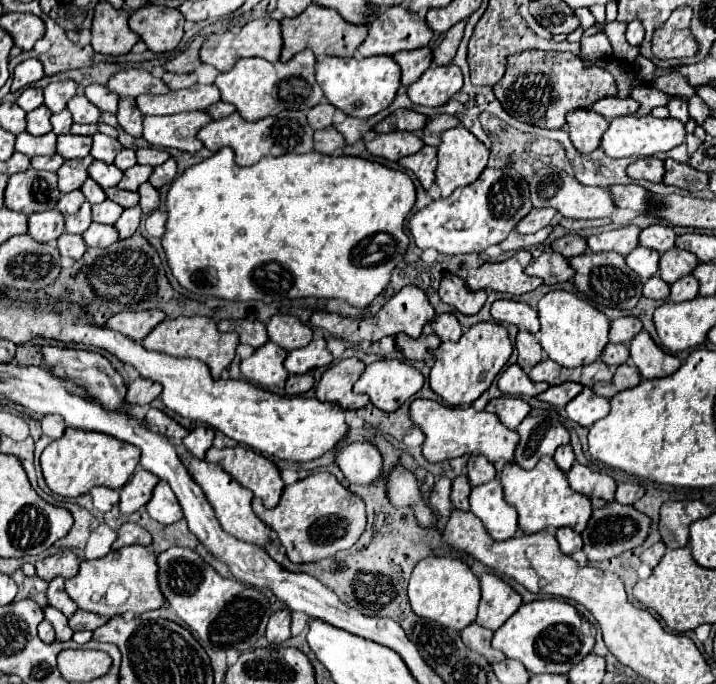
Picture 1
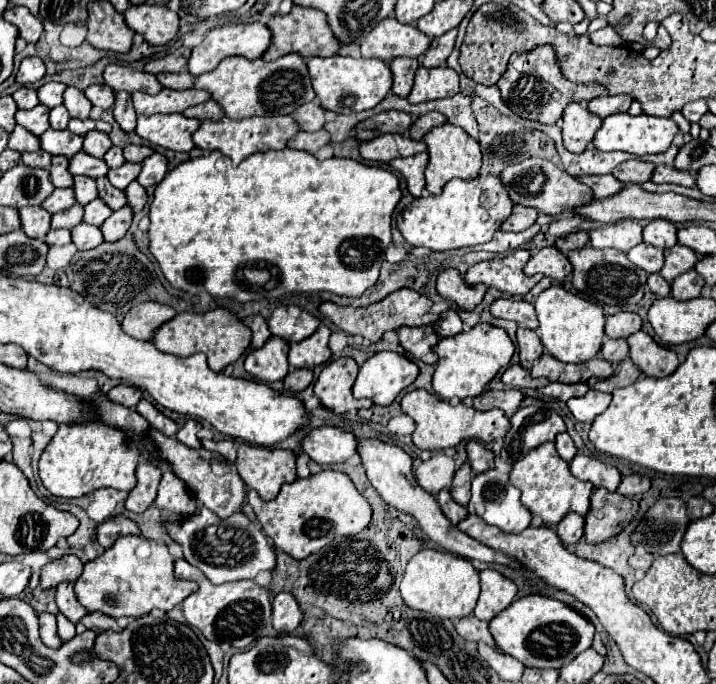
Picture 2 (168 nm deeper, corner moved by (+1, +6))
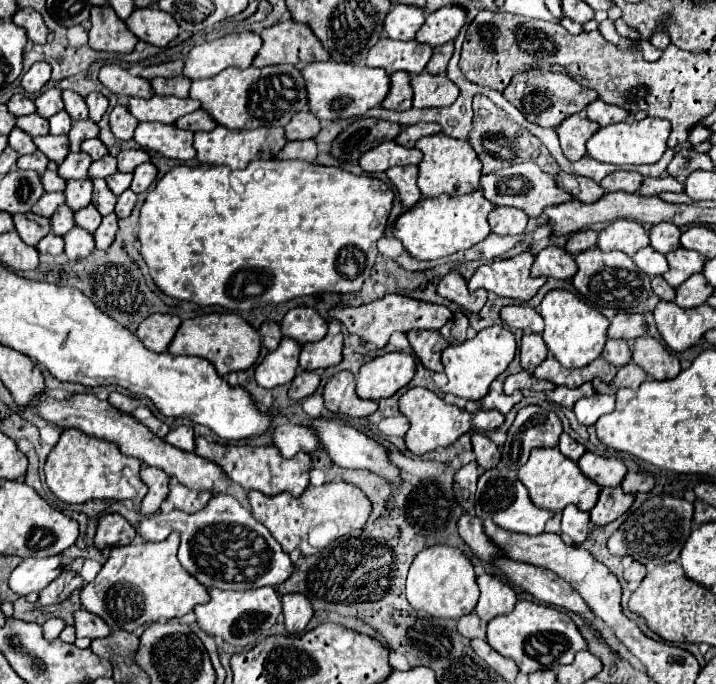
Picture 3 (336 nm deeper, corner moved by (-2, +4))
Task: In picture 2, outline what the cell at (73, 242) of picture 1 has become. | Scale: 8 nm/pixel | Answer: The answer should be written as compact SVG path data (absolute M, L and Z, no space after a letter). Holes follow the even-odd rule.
M50 230L44 236L44 242L48 246L64 246L64 244L70 244L70 230Z

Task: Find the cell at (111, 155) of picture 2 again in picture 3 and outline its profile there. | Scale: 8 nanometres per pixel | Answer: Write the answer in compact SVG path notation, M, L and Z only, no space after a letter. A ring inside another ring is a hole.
M107 154L101 160L95 160L91 164L91 180L93 178L107 178L115 172L117 172L117 158L111 156L111 154Z

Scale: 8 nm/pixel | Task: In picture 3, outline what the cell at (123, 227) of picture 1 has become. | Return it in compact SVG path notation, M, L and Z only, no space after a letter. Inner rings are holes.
M109 214L109 216L105 216L103 218L103 222L101 222L101 226L95 230L95 246L99 248L99 250L107 250L111 244L113 244L113 240L115 240L115 234L117 234L117 230L119 230L119 224L117 224L117 216L115 214Z

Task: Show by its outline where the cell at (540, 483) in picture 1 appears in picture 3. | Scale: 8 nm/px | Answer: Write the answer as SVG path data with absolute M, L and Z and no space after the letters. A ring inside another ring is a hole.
M535 448L527 460L527 464L523 464L519 468L519 480L525 484L525 488L529 490L531 502L537 508L561 514L565 506L573 504L579 510L589 512L595 506L597 494L599 494L599 486L593 480L587 480L587 476L583 476L583 472L579 472L579 466L565 458L559 448Z

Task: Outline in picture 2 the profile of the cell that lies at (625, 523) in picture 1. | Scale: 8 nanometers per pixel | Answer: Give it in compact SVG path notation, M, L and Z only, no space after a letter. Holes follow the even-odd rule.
M596 488L590 498L590 510L584 522L584 536L588 542L604 542L616 536L636 514L638 502L618 492Z

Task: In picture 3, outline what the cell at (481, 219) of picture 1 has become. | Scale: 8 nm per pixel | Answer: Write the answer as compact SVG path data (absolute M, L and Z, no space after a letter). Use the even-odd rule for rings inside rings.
M475 190L463 196L439 196L439 198L421 198L413 208L403 212L395 222L395 236L403 242L405 250L417 260L437 260L451 256L459 250L473 248L491 234L487 214L495 206L483 196L483 190Z

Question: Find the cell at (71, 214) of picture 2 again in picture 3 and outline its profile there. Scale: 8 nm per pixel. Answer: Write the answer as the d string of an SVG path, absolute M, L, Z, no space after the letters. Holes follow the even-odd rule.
M63 204L63 206L51 216L51 232L53 232L53 234L59 234L59 236L65 236L73 226L75 226L73 210Z

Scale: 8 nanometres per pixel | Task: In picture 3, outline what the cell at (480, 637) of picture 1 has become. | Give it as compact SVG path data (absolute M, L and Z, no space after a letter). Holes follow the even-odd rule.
M475 612L461 616L459 622L457 622L457 630L465 638L481 638L481 640L485 640L485 628L487 628L487 622L479 620L475 616Z

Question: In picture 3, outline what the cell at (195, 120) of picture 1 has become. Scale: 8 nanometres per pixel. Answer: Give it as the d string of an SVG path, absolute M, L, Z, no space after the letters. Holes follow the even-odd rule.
M139 122L133 138L139 146L147 150L155 150L167 158L175 158L183 162L195 158L193 134L189 130L179 130L175 124Z

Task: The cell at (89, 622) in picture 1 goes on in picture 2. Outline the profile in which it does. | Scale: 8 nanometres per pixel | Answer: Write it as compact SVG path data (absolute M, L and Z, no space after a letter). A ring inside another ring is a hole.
M100 612L88 614L88 616L82 620L82 624L84 624L88 630L96 632L96 634L102 634L104 630L120 630L120 626L116 624L114 618L108 618L106 614L100 614Z

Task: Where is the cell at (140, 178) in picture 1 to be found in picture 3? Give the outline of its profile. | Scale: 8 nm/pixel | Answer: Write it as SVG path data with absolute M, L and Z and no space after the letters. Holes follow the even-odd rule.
M115 172L113 176L107 176L107 184L115 196L127 190L131 186L131 180L133 180L133 174L123 174L123 172Z

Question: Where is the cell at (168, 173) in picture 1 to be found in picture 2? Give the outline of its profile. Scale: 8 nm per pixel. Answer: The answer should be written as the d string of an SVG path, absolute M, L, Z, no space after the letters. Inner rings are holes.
M152 154L152 156L148 156L144 162L142 162L142 172L140 172L140 176L136 178L144 188L148 188L148 186L154 186L154 184L158 184L164 176L166 176L166 172L168 172L168 162L166 162L166 158L162 156L162 154Z

